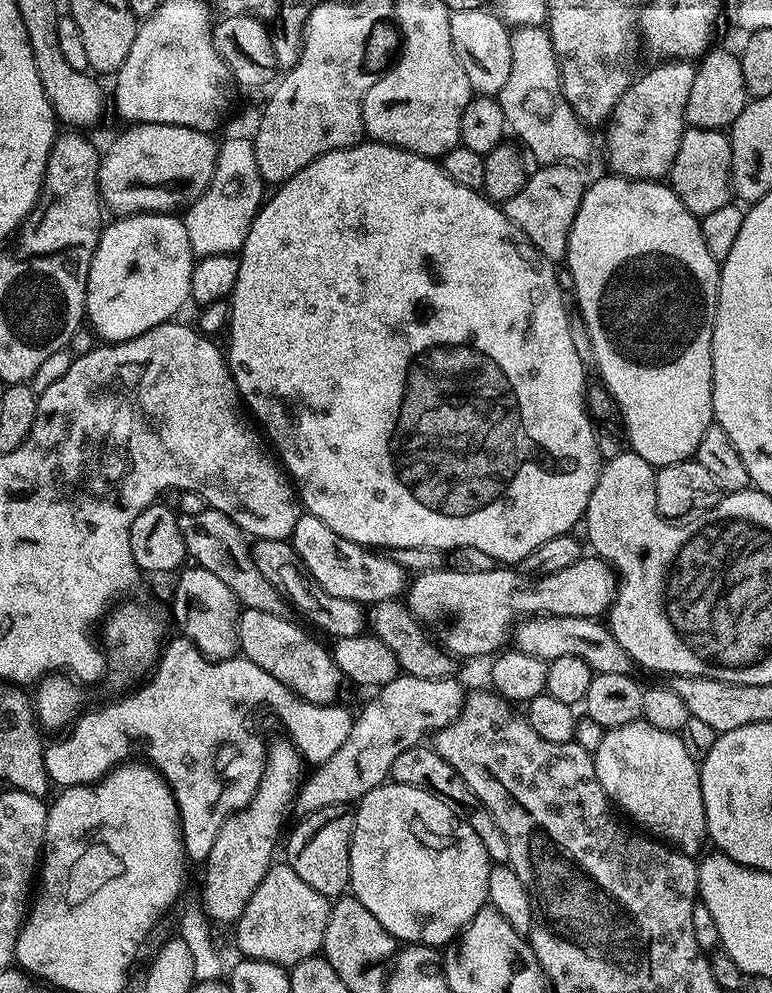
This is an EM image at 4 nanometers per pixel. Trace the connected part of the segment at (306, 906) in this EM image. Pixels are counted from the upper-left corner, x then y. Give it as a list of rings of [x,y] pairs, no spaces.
[[[273,863],[234,925],[239,955],[281,966],[291,966],[317,955],[324,946],[329,907],[329,897],[306,886],[288,863]]]

